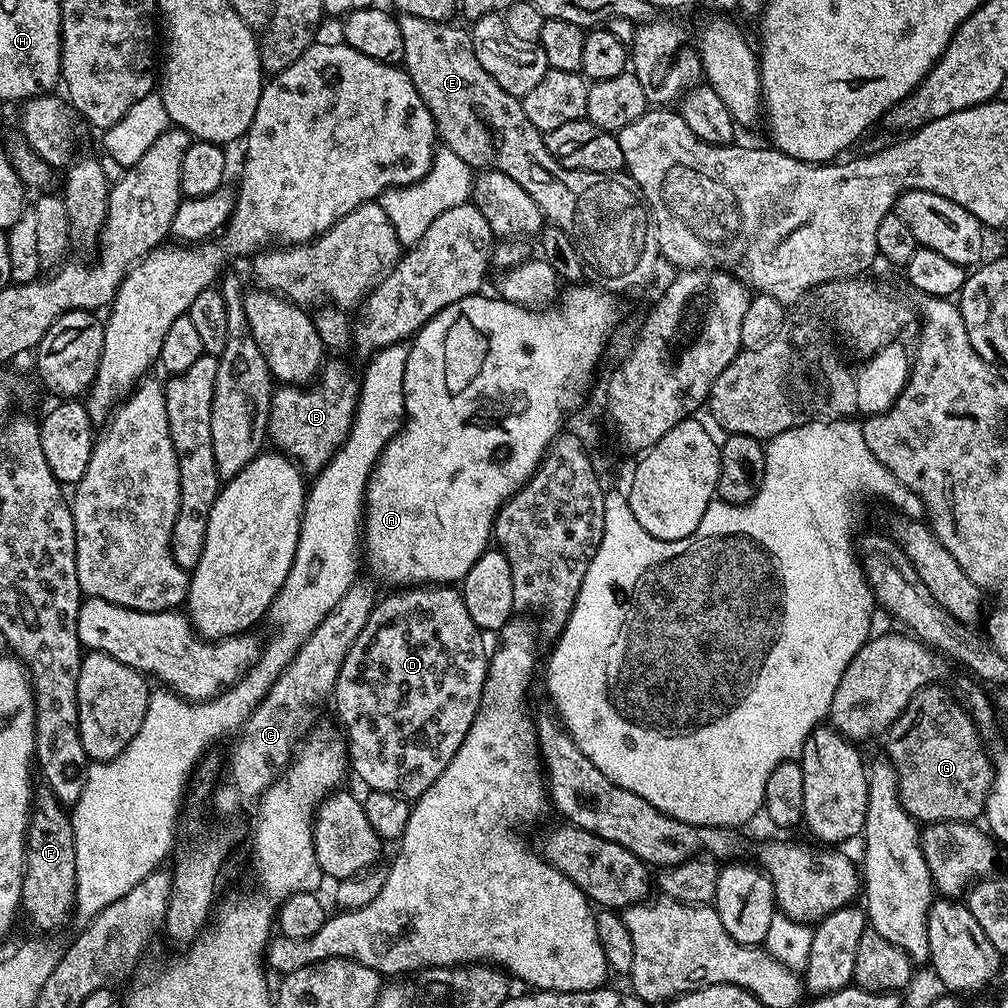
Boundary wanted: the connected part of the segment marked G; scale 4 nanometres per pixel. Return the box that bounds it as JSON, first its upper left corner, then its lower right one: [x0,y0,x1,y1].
[886,686,996,826]

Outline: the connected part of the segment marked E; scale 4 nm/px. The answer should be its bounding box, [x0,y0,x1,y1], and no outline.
[399,15,658,294]

